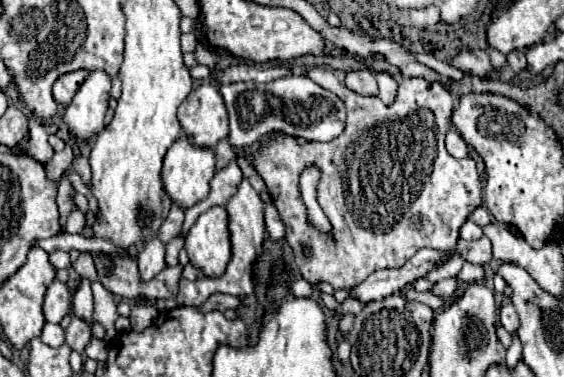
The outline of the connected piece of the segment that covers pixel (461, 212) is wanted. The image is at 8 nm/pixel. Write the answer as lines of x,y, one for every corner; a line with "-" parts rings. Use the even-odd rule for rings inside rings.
309,68
305,76
309,76
321,88
333,90
333,94
337,94
343,100
347,108
345,132
331,142
303,144
299,144
297,138
273,134
253,152
253,168
267,184
273,204
287,228
285,240
293,250
295,264
301,276
311,284
329,282
335,290
353,288
375,270
403,266
419,248
427,246
453,252
459,238
459,228
469,218
469,214
477,206
481,206
481,182
473,158
467,156
465,160
457,160
445,150
445,134
451,128
451,112
455,104
451,92
439,82
427,82
425,78
405,78
399,86
395,102
391,106
385,106
377,96
361,96
349,90
325,68
-
309,164
317,164
317,170
321,172
321,180
317,182
317,202
321,204
325,216
331,222
329,236
321,236
317,228
309,228
309,220
305,216
305,202
301,200
299,178
301,172
309,168
-
303,242
309,244
313,250
311,260
305,260
301,254

